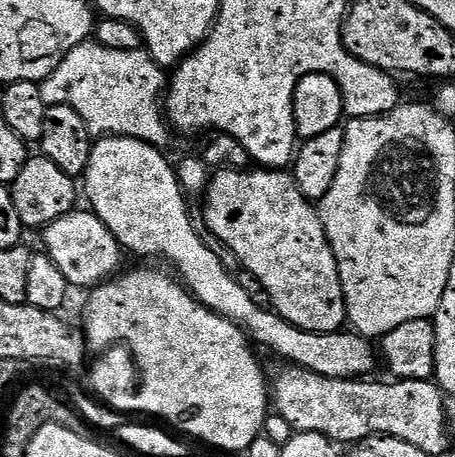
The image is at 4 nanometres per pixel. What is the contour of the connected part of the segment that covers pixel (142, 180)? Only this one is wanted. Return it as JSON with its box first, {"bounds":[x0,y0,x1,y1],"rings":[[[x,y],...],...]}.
{"bounds":[83,136,379,380],"rings":[[[102,136],[91,150],[83,177],[83,192],[89,195],[88,207],[103,222],[103,226],[115,234],[122,249],[137,256],[158,256],[166,260],[198,304],[207,305],[212,312],[218,312],[232,324],[239,325],[258,345],[261,343],[263,347],[278,352],[285,362],[292,362],[327,378],[348,380],[368,377],[369,371],[379,364],[379,356],[366,337],[352,330],[304,332],[284,320],[272,307],[264,308],[225,269],[224,262],[197,233],[189,217],[189,208],[185,205],[187,193],[177,179],[177,168],[169,165],[168,158],[161,152],[164,151],[158,145],[130,136]]]}

